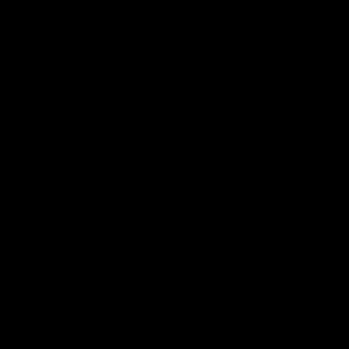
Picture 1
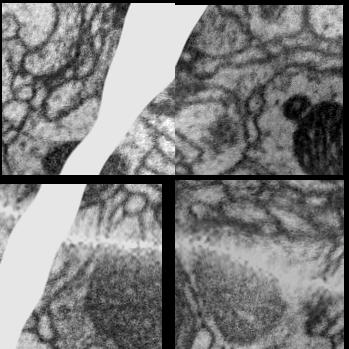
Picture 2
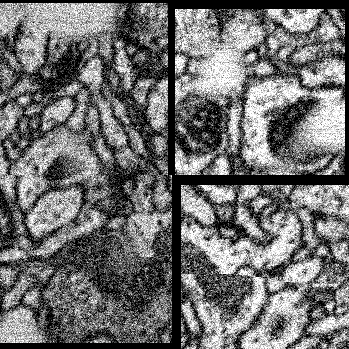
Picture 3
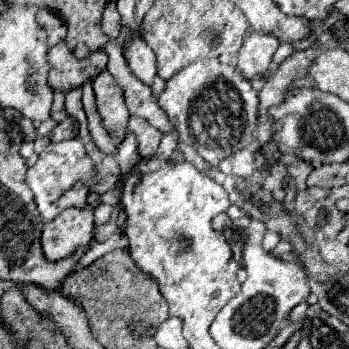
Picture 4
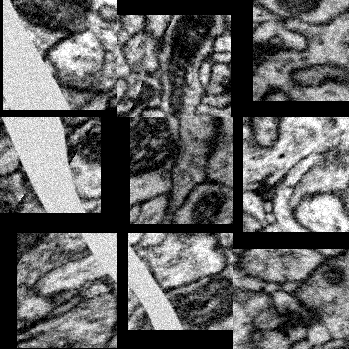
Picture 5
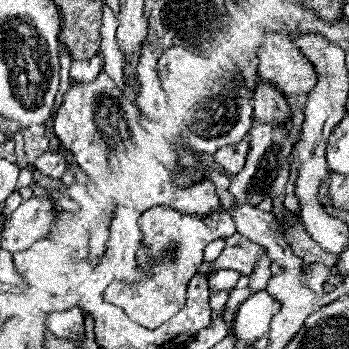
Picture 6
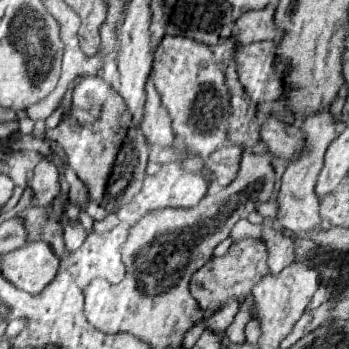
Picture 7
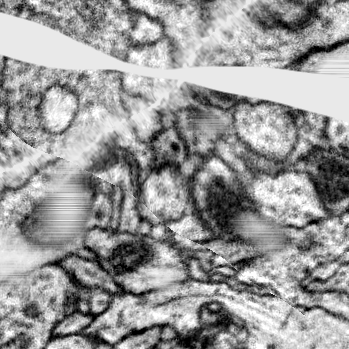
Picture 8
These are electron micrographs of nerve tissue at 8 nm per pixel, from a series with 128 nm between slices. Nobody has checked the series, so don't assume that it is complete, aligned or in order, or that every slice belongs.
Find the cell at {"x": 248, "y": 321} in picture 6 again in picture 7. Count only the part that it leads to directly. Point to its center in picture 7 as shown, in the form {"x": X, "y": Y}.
{"x": 252, "y": 330}

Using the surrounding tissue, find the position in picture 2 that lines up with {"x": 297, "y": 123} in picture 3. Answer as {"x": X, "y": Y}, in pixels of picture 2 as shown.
{"x": 323, "y": 130}

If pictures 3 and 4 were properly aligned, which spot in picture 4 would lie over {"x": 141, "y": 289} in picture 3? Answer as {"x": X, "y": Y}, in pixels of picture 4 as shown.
{"x": 129, "y": 294}

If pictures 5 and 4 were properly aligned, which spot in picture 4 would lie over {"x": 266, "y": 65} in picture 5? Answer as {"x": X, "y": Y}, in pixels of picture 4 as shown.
{"x": 211, "y": 253}

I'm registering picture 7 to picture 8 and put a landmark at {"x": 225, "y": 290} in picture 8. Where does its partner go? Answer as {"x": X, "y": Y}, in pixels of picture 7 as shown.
{"x": 67, "y": 113}

